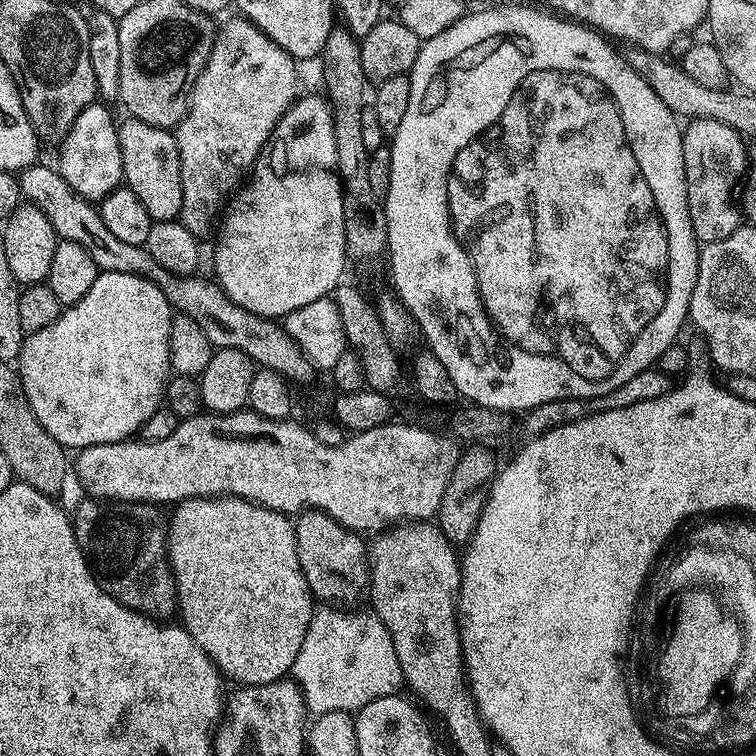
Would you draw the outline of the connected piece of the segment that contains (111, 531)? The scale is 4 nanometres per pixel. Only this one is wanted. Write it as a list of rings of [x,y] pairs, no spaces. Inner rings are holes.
[[[84,498],[71,513],[72,529],[76,535],[78,546],[88,563],[92,577],[118,602],[127,608],[134,608],[137,612],[153,618],[168,618],[177,611],[176,576],[172,572],[172,563],[168,560],[168,525],[159,507],[147,502],[101,502],[96,498]]]

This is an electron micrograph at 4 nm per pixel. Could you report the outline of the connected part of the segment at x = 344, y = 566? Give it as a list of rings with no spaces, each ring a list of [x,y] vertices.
[[[315,510],[299,513],[294,527],[298,562],[313,597],[324,606],[355,605],[352,603],[370,588],[370,548],[365,537]]]

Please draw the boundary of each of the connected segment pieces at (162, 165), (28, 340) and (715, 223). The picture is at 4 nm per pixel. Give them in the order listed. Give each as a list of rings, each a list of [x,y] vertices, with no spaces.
[[[131,118],[121,119],[118,127],[118,142],[124,167],[123,183],[130,190],[134,190],[134,194],[138,194],[152,221],[177,219],[182,210],[185,191],[175,135],[169,129],[150,126],[146,122]]]
[[[101,272],[86,298],[67,305],[46,330],[25,335],[18,375],[26,398],[42,426],[66,450],[127,440],[162,407],[170,369],[170,326],[174,309],[162,290],[146,276]]]
[[[713,120],[687,121],[683,134],[682,158],[688,187],[690,226],[701,245],[722,242],[722,238],[730,238],[730,234],[742,226],[742,212],[732,190],[745,173],[748,163],[745,137],[726,126],[726,122]]]

